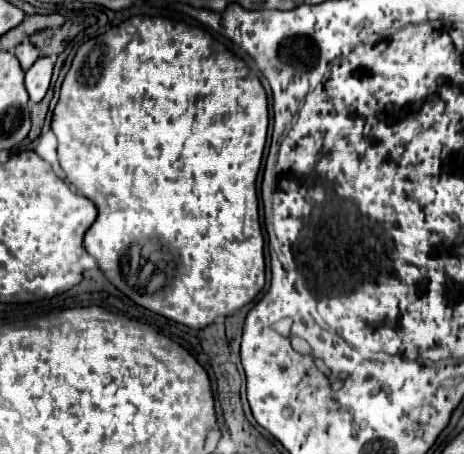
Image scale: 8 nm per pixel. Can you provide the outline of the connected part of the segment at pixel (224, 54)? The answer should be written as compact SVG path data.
M134 16L102 36L90 38L78 48L62 82L60 100L52 114L52 132L58 138L58 162L66 172L66 178L98 208L98 218L84 236L86 252L98 260L106 278L130 300L188 328L206 328L218 316L228 316L244 304L250 304L264 288L264 238L258 218L256 176L268 132L268 98L262 82L252 74L250 66L232 54L222 42L214 40L208 30L160 16Z

